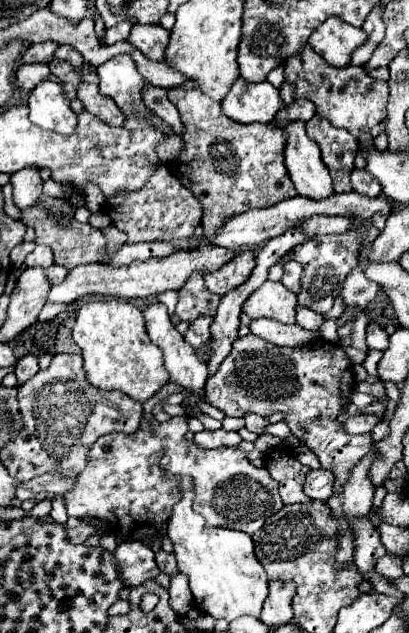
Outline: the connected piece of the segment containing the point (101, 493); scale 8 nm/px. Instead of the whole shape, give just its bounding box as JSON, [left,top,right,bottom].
[62,415,284,553]

